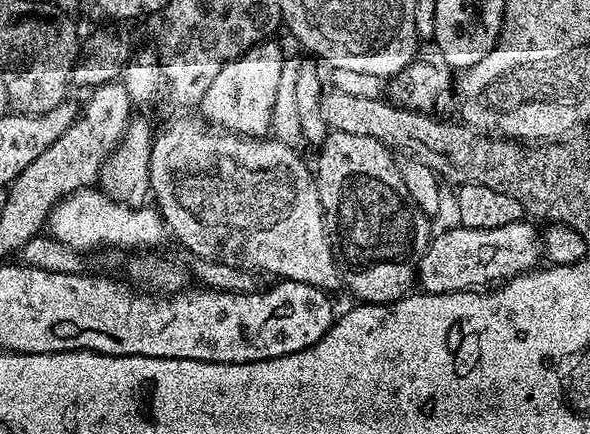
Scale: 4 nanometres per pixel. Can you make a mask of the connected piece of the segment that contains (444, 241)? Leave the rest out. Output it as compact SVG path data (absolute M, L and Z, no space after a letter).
M528 221L505 224L492 229L464 228L453 226L431 240L429 247L419 258L416 279L419 286L428 293L467 292L500 285L529 272L540 257L540 237Z

